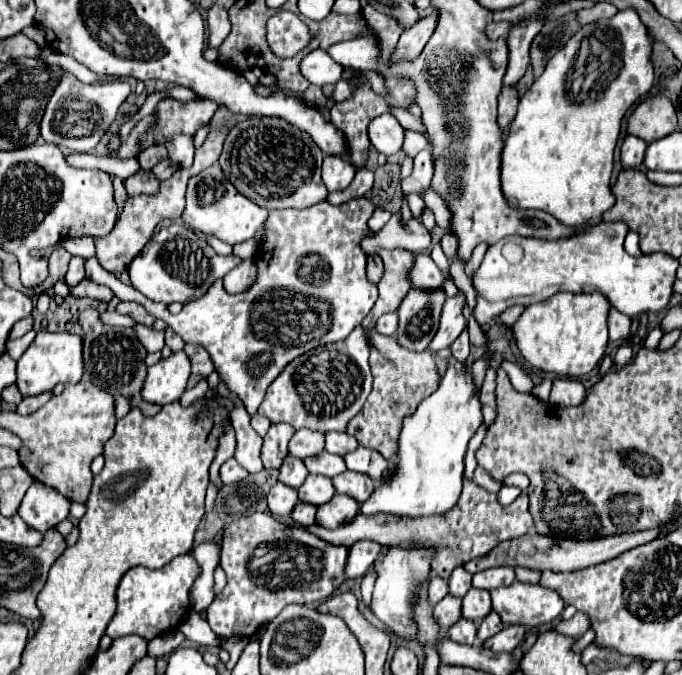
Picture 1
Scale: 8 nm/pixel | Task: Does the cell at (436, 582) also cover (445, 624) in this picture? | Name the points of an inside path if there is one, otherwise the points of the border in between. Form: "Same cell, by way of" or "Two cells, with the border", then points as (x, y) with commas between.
Two cells, with the border (433, 606), (436, 605), (438, 601), (441, 601), (442, 599), (444, 599), (444, 597), (446, 597), (446, 595), (449, 594)

